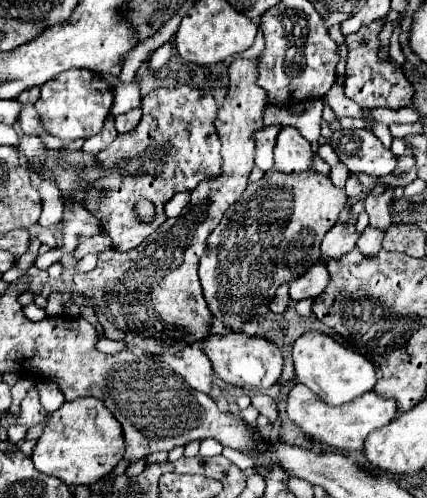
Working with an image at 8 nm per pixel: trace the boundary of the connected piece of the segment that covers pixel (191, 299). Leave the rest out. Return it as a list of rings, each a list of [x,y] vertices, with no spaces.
[[[235,55],[229,65],[229,95],[215,119],[221,139],[223,173],[199,183],[199,187],[191,191],[191,201],[181,215],[167,219],[141,245],[129,251],[109,249],[99,253],[93,271],[75,275],[75,291],[87,295],[97,305],[95,315],[103,325],[105,337],[127,341],[133,347],[141,347],[143,353],[177,355],[191,345],[203,347],[205,339],[211,335],[213,315],[203,299],[197,269],[199,259],[207,251],[207,237],[219,225],[229,205],[243,195],[249,173],[255,167],[253,135],[263,129],[263,109],[269,103],[267,91],[257,85],[259,57],[261,55],[243,59],[241,55]]]

